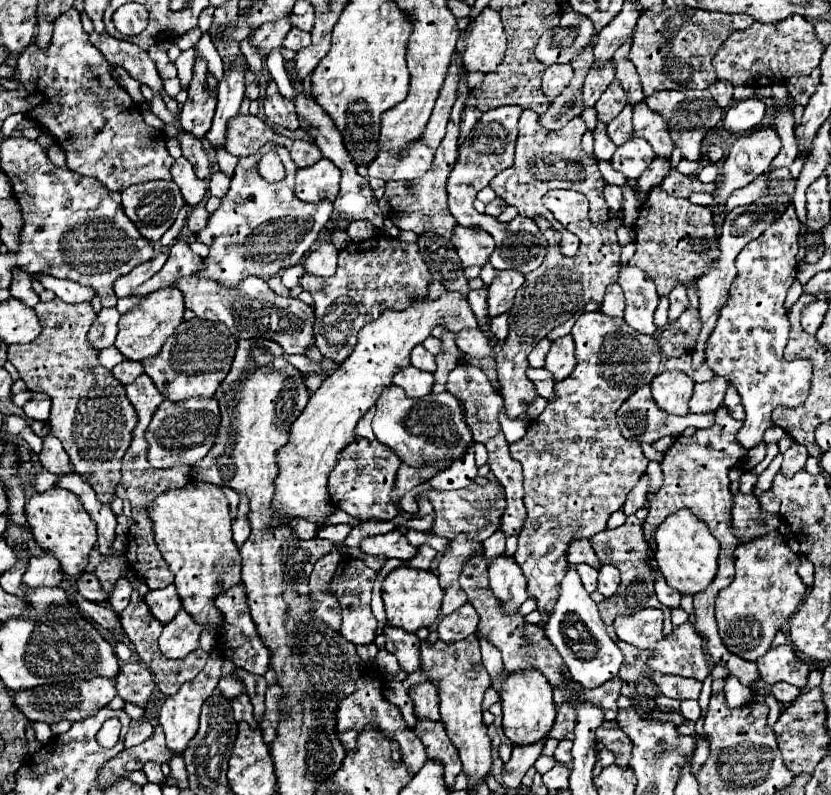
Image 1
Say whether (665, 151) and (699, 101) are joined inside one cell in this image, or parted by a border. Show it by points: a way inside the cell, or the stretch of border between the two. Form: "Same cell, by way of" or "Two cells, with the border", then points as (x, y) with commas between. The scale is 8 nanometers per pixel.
Two cells, with the border (645, 100), (647, 106), (654, 113), (660, 114), (667, 123), (674, 147)

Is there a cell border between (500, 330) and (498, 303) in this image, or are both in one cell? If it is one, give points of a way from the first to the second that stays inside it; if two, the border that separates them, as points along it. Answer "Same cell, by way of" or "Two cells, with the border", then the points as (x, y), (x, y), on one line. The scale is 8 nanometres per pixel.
Two cells, with the border (492, 319), (494, 317), (499, 317), (501, 314), (509, 313)

